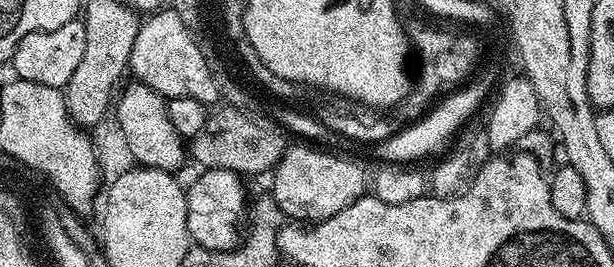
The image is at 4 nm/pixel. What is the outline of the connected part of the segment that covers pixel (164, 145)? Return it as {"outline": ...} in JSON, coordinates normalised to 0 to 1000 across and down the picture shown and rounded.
{"outline":[[[215,311],[207,318],[204,348],[197,363],[192,356],[187,375],[187,438],[199,476],[202,513],[207,517],[208,551],[228,625],[287,648],[288,629],[300,622],[301,584],[305,599],[305,539],[285,487],[285,472],[279,472],[270,363],[246,337],[238,315]]]}

